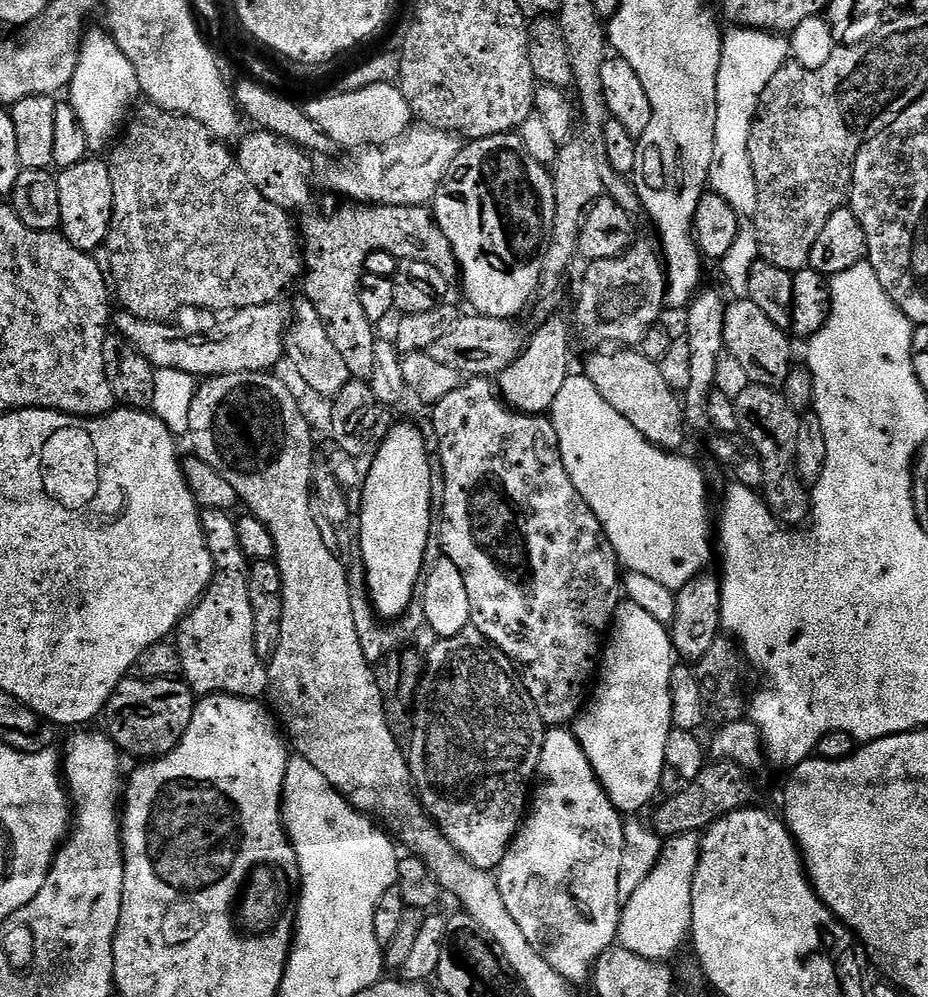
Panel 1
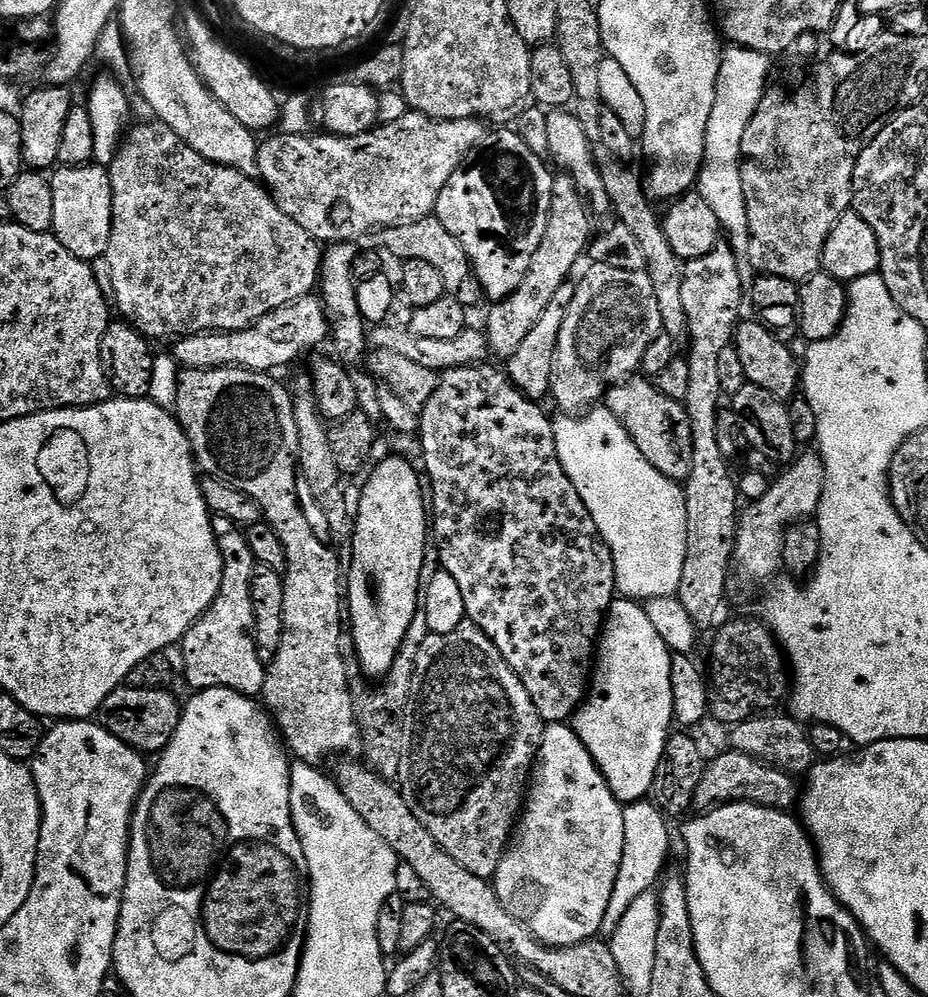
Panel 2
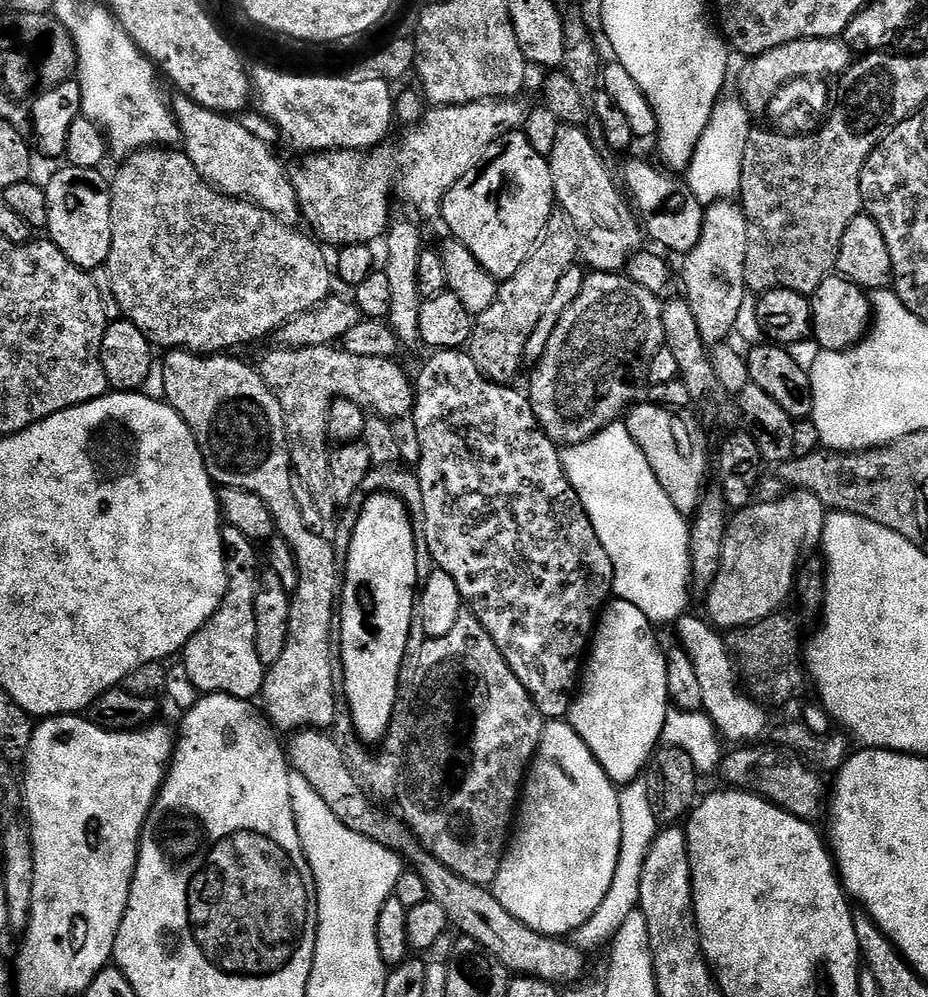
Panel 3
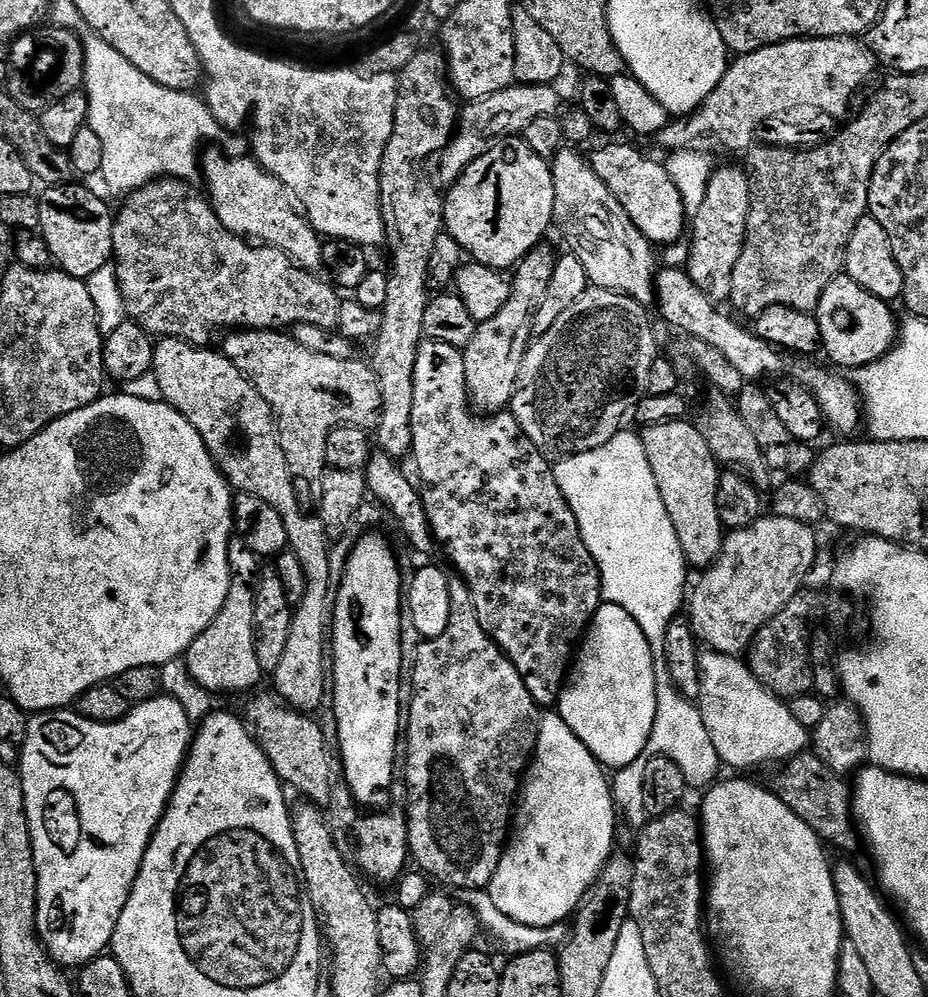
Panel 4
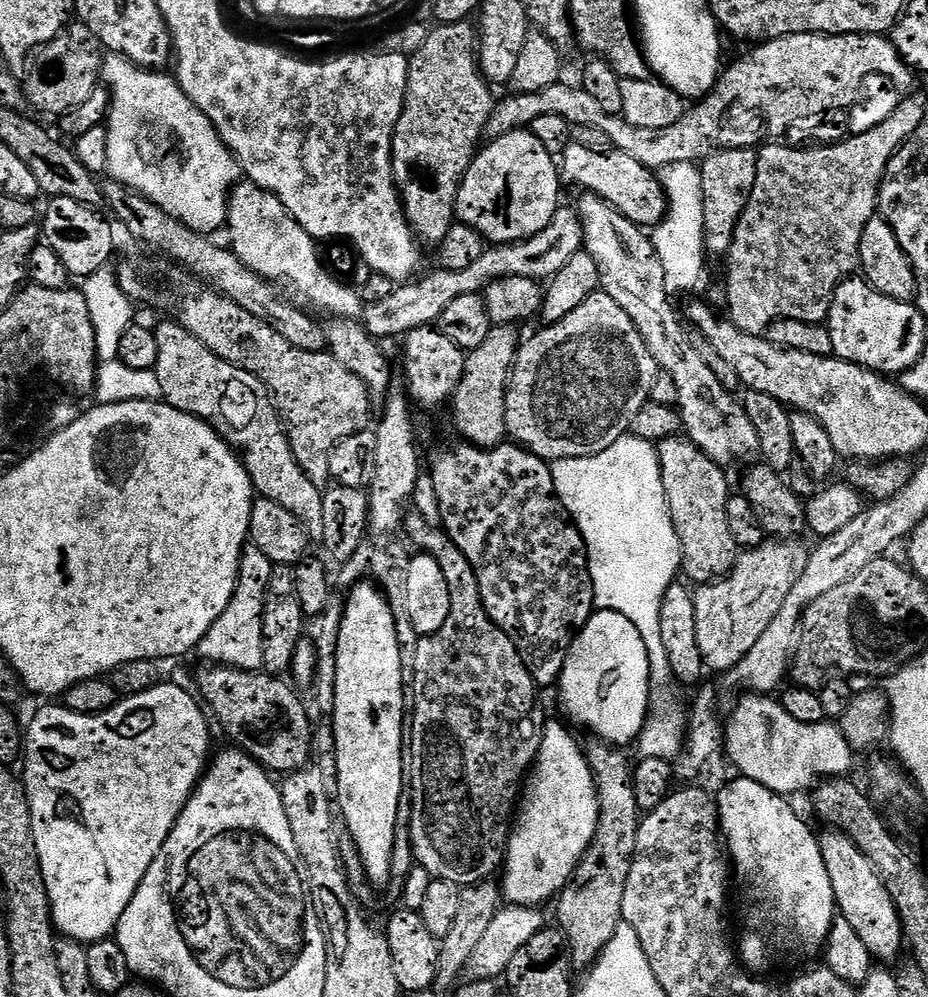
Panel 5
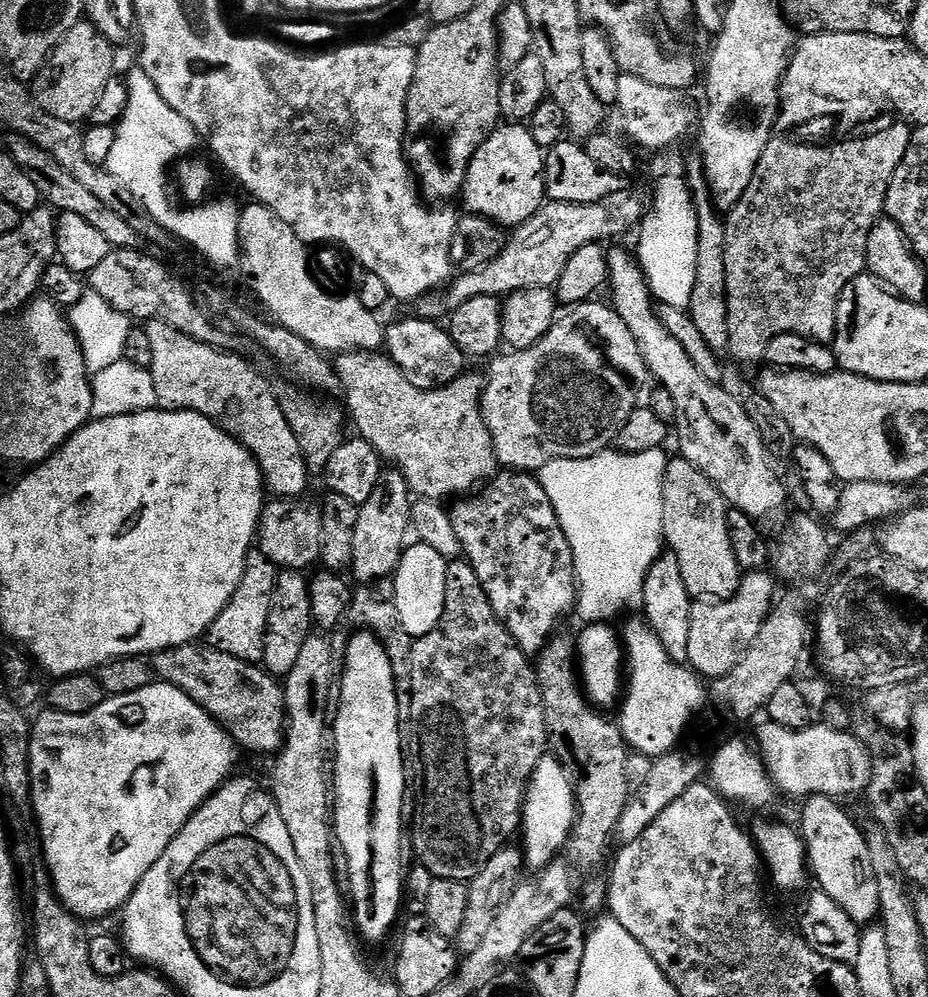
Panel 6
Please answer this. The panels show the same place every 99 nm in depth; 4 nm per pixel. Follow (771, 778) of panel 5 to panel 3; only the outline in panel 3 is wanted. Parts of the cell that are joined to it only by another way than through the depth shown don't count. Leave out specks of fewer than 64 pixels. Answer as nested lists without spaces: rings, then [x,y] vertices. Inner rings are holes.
[[[685,614],[676,621],[674,631],[680,635],[679,647],[694,662],[694,675],[702,689],[703,711],[713,720],[719,735],[725,741],[756,742],[768,728],[768,716],[763,707],[748,695],[738,675],[738,665],[721,633],[707,619]]]

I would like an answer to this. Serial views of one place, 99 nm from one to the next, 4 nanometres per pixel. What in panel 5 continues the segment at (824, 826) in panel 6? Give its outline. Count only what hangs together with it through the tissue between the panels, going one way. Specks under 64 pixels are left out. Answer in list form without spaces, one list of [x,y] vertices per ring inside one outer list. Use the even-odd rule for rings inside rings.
[[[824,830],[824,833],[822,831],[819,833],[818,839],[822,850],[822,862],[826,864],[826,874],[830,874],[830,886],[834,890],[839,919],[850,922],[850,926],[858,934],[858,938],[862,938],[866,950],[870,950],[873,961],[888,962],[884,960],[896,959],[899,961],[901,959],[901,957],[899,958],[900,948],[902,952],[905,947],[904,927],[900,924],[898,910],[890,898],[890,890],[886,890],[886,886],[882,886],[882,878],[878,878],[874,866],[870,866],[870,858],[866,858],[866,854],[862,854],[862,850],[858,850],[858,846],[854,846],[854,842],[850,842],[850,838],[846,838],[846,834],[841,832]]]

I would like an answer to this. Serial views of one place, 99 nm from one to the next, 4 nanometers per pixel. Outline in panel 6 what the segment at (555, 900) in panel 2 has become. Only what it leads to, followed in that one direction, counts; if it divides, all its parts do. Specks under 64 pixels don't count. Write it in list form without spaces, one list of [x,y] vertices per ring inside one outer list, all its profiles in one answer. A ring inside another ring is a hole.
[[[546,754],[538,762],[534,774],[528,780],[528,791],[524,793],[522,855],[525,869],[538,873],[543,868],[550,867],[559,857],[556,855],[567,849],[574,825],[576,825],[576,795],[572,793],[572,784],[555,756]]]

